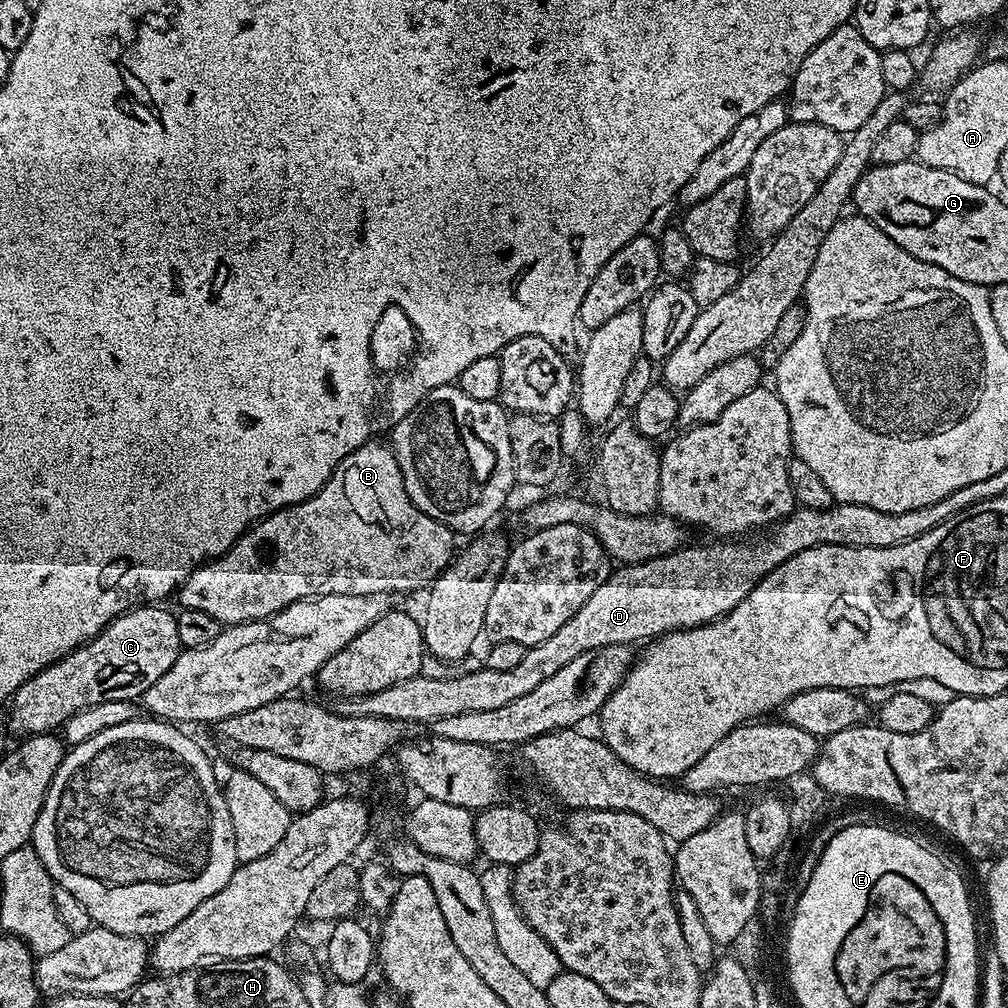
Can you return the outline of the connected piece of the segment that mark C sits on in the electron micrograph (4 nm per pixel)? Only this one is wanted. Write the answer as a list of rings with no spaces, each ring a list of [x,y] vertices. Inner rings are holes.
[[[164,606],[129,608],[111,620],[93,640],[87,640],[82,647],[22,682],[11,698],[12,709],[8,712],[6,727],[9,733],[16,735],[17,732],[20,738],[34,736],[37,732],[55,733],[63,729],[74,714],[98,702],[143,697],[144,692],[150,690],[170,666],[174,666],[181,651],[173,613],[168,613]]]

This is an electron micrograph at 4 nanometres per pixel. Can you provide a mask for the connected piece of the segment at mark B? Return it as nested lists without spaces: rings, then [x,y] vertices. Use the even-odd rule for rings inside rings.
[[[376,438],[367,440],[362,446],[358,446],[358,450],[346,454],[346,458],[342,458],[342,462],[338,462],[334,474],[322,486],[322,490],[318,490],[318,494],[314,494],[306,502],[283,508],[264,517],[263,520],[257,520],[247,532],[243,532],[236,539],[234,546],[230,546],[230,550],[226,550],[226,554],[222,554],[217,560],[209,560],[207,564],[197,566],[178,589],[179,607],[202,610],[202,614],[210,614],[210,618],[214,618],[221,626],[231,626],[255,620],[265,620],[267,616],[274,615],[278,610],[303,600],[306,596],[325,596],[326,594],[358,594],[361,596],[362,594],[382,594],[383,592],[395,594],[395,592],[412,592],[415,588],[422,587],[421,589],[423,589],[425,586],[431,585],[432,581],[454,559],[454,548],[452,552],[454,533],[451,528],[430,518],[430,514],[426,514],[422,510],[418,510],[418,506],[414,506],[410,494],[406,494],[406,486],[398,483],[402,478],[402,470],[394,458],[391,447],[387,443],[379,444],[380,442]]]

